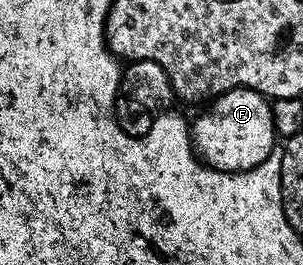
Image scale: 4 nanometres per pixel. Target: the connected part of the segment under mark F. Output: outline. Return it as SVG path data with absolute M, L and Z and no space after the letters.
M235 86L225 94L217 94L204 108L196 123L191 123L190 133L192 145L205 166L233 172L253 170L277 149L278 135L272 122L272 102L258 91Z

